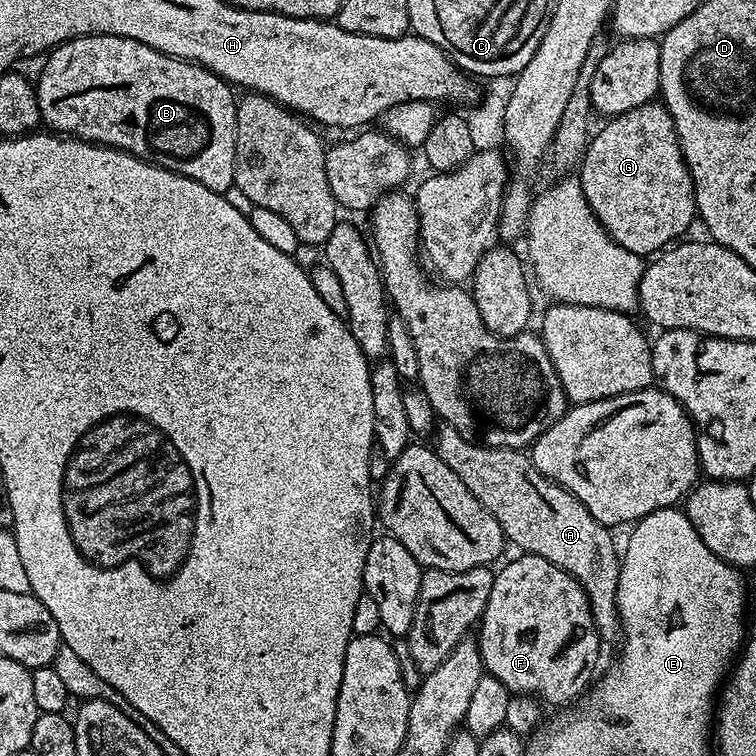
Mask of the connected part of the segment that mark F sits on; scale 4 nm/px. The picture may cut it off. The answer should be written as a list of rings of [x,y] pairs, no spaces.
[[[527,554],[517,557],[501,572],[497,571],[493,575],[490,598],[484,607],[484,615],[478,621],[478,643],[485,673],[498,678],[498,682],[502,682],[509,693],[535,696],[545,705],[564,704],[572,699],[575,701],[585,687],[583,676],[595,666],[602,650],[587,595],[582,585],[566,570],[554,566],[554,562]]]

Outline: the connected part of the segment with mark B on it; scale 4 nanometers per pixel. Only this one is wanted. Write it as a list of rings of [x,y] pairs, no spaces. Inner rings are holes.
[[[75,36],[56,45],[46,59],[35,85],[40,119],[51,131],[133,152],[138,158],[202,182],[202,186],[221,194],[234,185],[237,97],[232,96],[227,80],[201,64],[179,60],[121,36]]]

